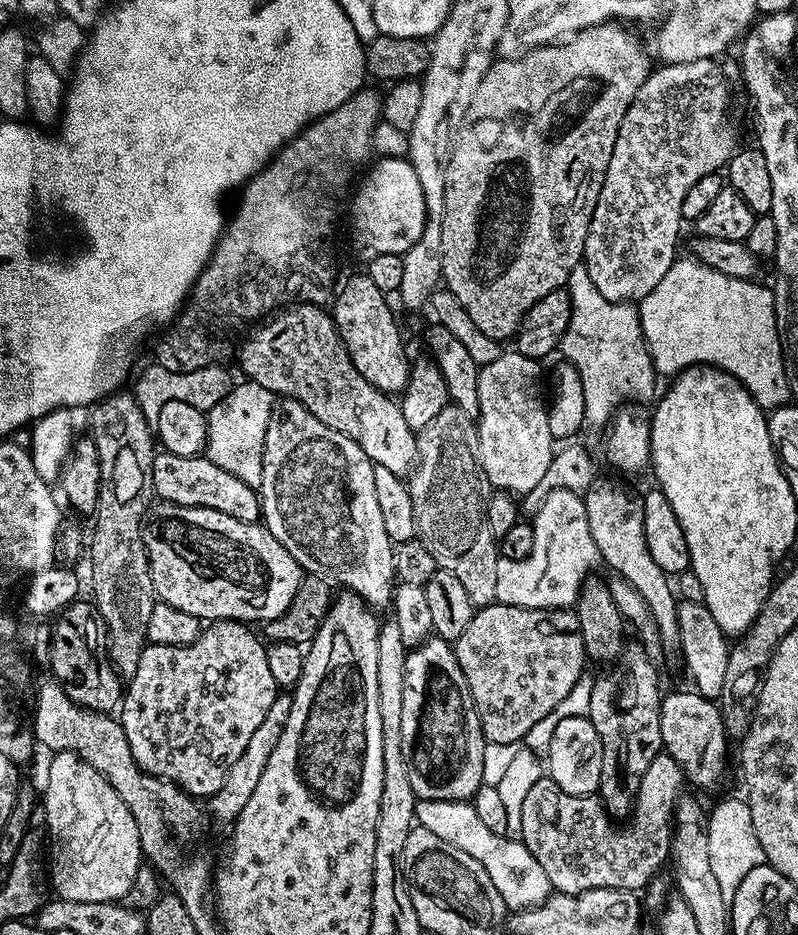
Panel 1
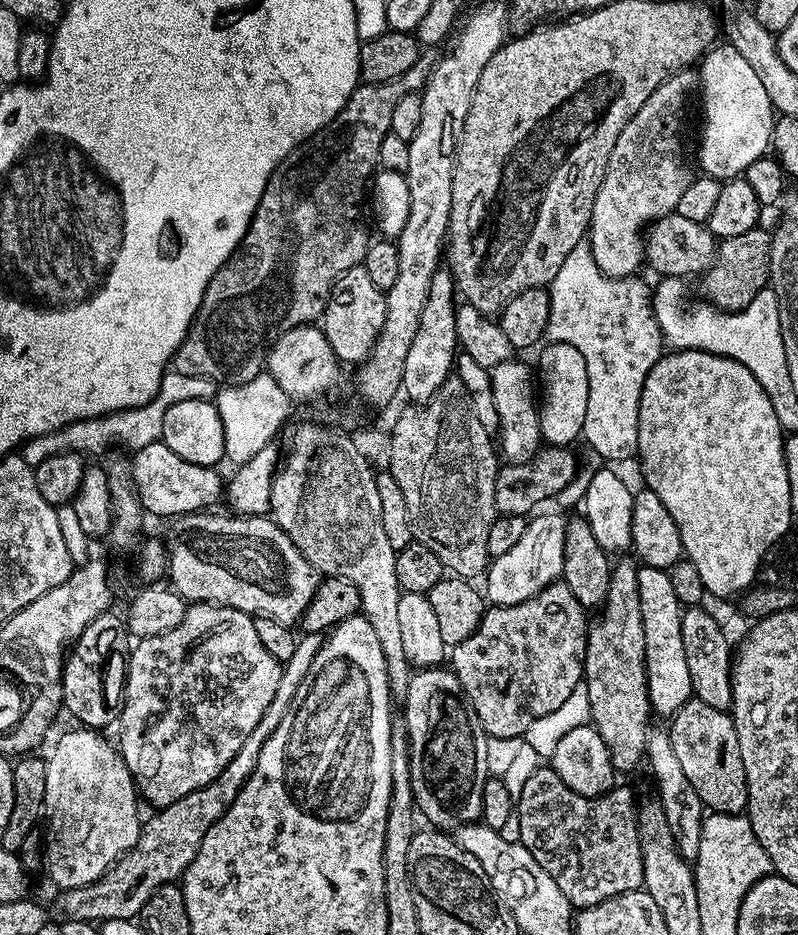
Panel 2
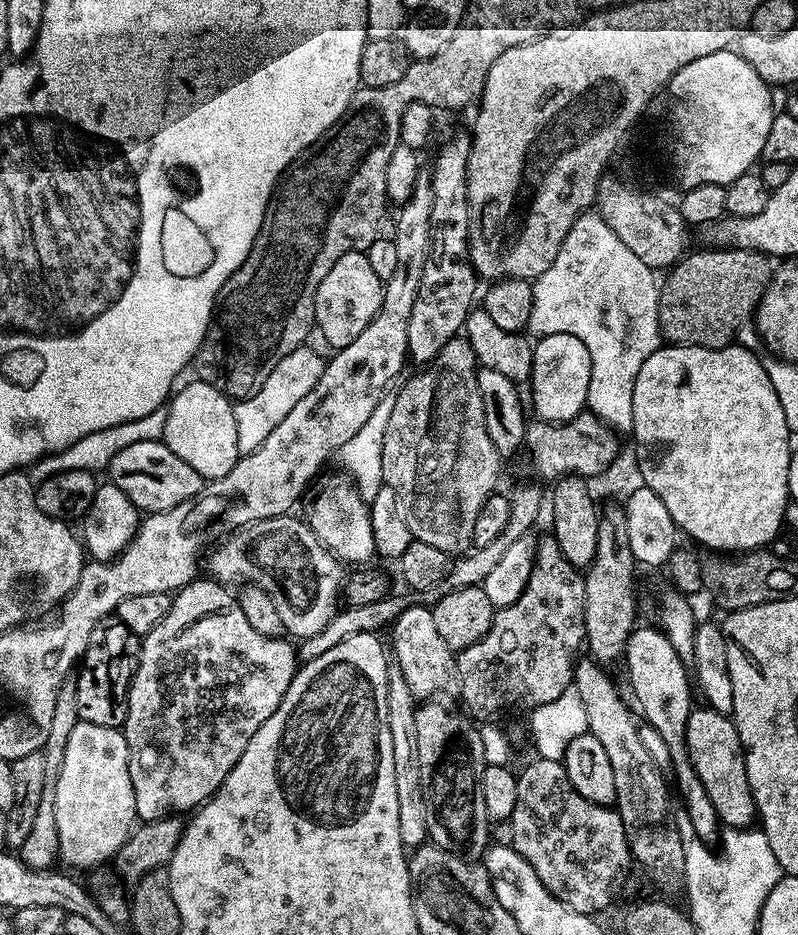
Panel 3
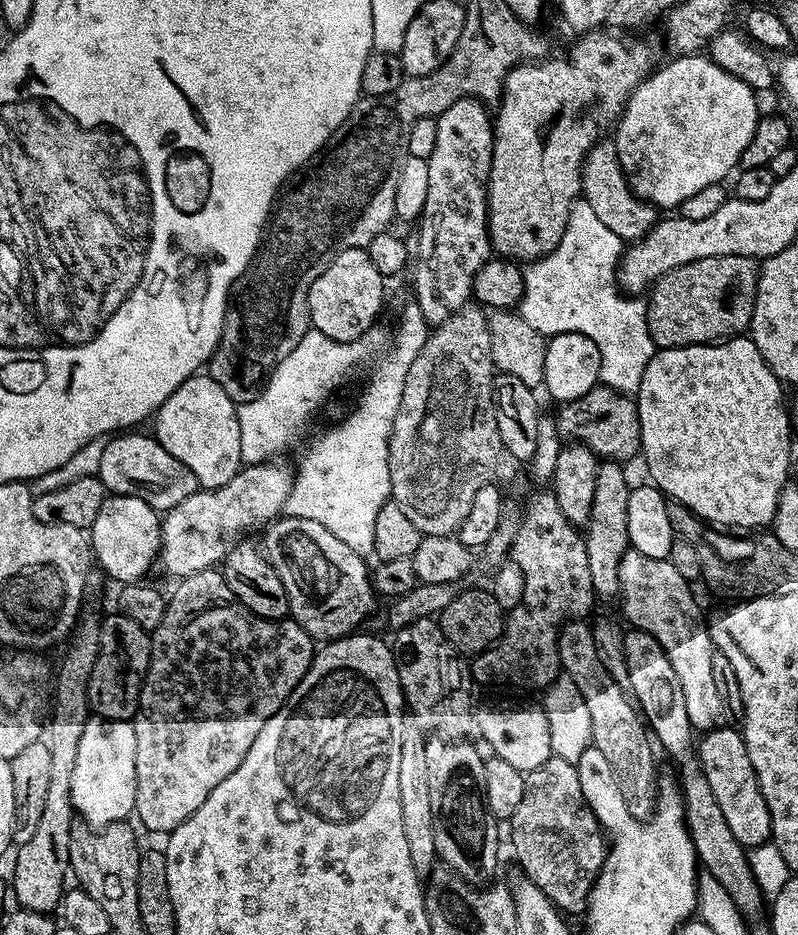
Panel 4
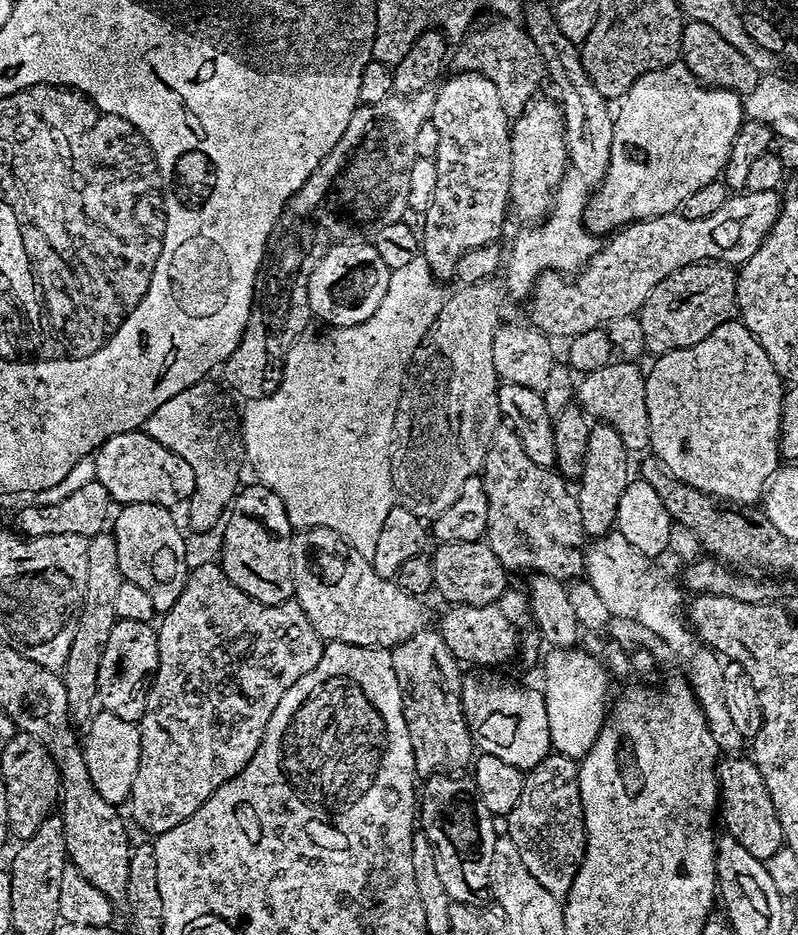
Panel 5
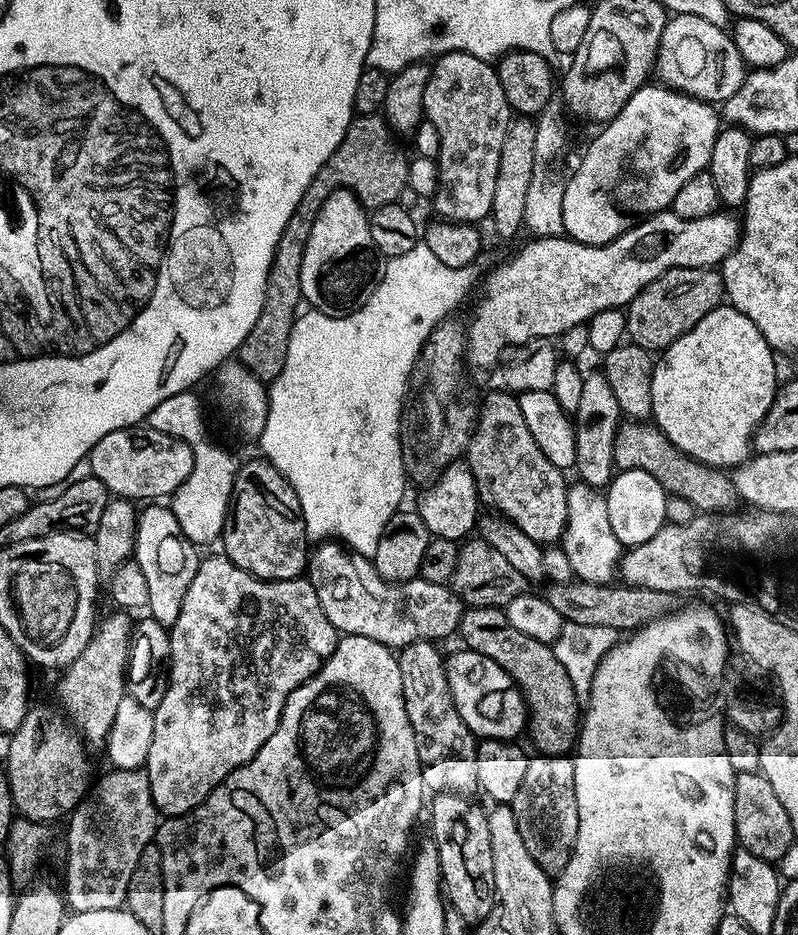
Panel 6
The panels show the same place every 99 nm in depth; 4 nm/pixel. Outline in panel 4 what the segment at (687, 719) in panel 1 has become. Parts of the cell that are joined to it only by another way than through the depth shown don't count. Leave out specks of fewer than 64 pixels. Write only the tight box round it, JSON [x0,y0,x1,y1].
[698,727,772,850]

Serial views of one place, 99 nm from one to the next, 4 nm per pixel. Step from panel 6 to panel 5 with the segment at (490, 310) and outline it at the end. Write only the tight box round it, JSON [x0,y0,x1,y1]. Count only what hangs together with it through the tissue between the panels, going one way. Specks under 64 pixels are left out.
[530,190,782,338]

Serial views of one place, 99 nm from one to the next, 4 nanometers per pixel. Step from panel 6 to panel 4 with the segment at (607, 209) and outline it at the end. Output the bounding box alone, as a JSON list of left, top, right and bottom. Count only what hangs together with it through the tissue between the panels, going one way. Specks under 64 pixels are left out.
[614,54,758,210]

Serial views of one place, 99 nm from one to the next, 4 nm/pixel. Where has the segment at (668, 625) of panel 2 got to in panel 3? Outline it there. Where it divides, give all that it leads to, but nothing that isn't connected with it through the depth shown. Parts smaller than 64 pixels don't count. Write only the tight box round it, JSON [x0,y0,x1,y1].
[622,626,722,842]

